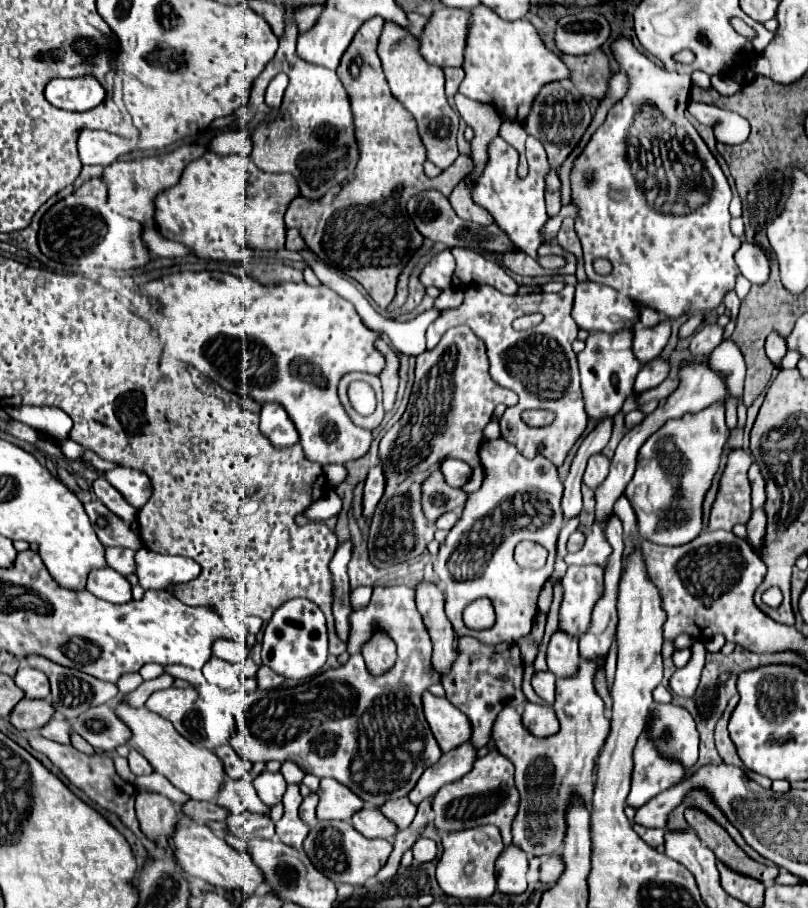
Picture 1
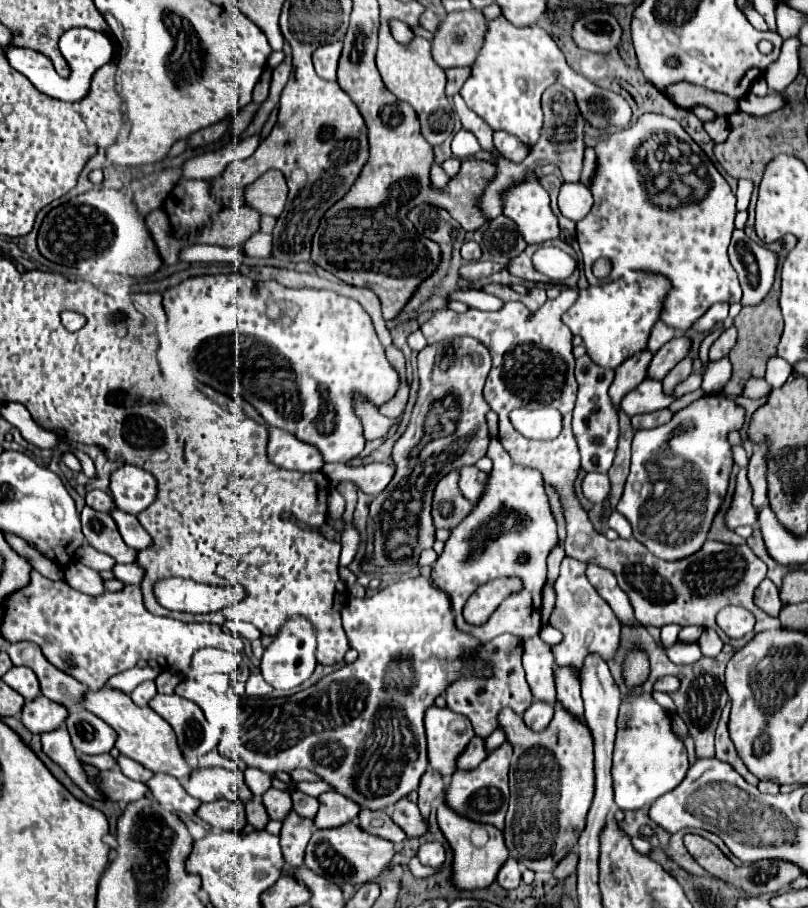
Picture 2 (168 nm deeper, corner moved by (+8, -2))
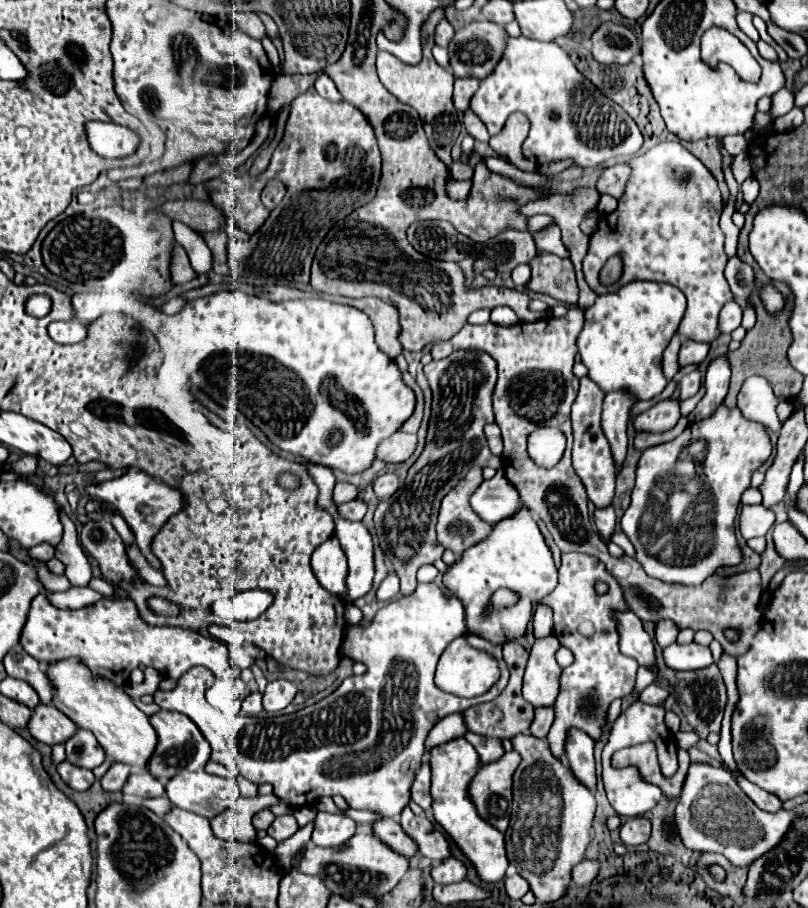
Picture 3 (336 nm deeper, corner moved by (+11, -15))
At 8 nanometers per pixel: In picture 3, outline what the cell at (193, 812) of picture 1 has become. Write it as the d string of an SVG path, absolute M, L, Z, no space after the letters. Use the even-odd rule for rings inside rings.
M274 794L260 795L255 798L239 798L231 808L221 812L211 820L213 834L223 840L235 840L235 842L253 842L255 840L255 828L251 824L251 818L255 812L280 804Z

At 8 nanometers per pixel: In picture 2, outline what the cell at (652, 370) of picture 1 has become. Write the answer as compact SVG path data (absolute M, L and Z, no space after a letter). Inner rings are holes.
M686 335L674 337L672 341L668 341L668 343L658 351L658 355L652 359L652 363L650 363L650 367L648 367L648 377L662 381L662 379L666 377L666 373L668 373L676 363L680 363L680 359L688 357L690 349L692 349L692 339L690 339L690 337L686 337Z

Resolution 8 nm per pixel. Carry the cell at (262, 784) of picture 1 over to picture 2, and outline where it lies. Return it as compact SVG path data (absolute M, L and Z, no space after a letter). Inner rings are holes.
M268 789L262 795L262 803L270 815L270 819L278 819L282 821L290 811L292 811L292 799L288 791L280 791L280 789Z

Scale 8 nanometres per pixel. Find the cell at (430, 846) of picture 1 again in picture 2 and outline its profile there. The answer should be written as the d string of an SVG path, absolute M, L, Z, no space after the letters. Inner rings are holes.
M424 843L418 851L418 859L422 865L440 867L446 861L446 849L442 847L442 843Z

